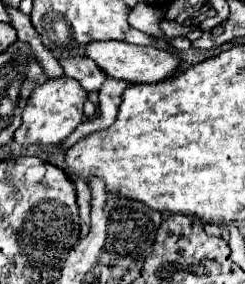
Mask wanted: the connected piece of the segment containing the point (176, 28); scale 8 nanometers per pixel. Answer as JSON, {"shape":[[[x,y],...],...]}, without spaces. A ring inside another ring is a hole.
{"shape":[[[163,19],[163,21],[161,21],[161,29],[163,29],[163,33],[165,33],[167,39],[175,39],[175,37],[183,35],[183,29],[185,29],[185,27],[183,27],[179,21]]]}

